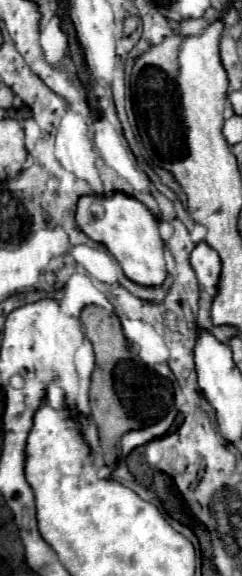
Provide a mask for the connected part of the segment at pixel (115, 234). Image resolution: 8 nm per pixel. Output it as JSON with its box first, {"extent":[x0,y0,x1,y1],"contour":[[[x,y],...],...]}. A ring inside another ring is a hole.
{"extent":[76,192,166,288],"contour":[[[116,192],[114,196],[82,196],[78,200],[76,224],[88,238],[92,238],[98,244],[104,244],[114,254],[128,280],[152,288],[164,284],[166,280],[164,240],[158,230],[158,220],[142,202],[122,192]]]}

